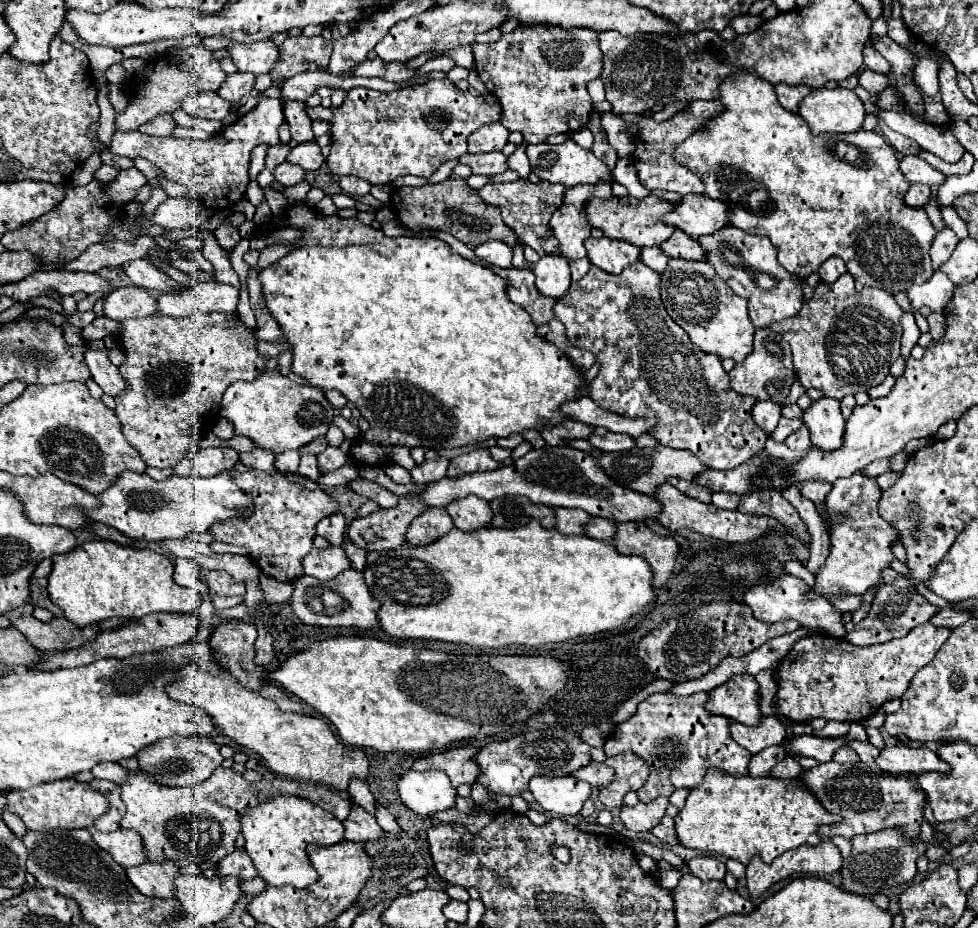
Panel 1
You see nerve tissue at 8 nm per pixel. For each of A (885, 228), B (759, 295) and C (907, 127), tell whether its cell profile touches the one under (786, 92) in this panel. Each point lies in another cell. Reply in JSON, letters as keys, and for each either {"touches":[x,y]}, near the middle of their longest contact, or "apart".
{"A":{"touches":[782,104]},"B":"apart","C":"apart"}

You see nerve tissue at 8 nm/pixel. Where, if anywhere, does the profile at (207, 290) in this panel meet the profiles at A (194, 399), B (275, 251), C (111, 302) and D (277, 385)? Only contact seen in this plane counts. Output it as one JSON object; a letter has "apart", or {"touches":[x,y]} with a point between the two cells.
{"A":{"touches":[195,312]},"B":"apart","C":{"touches":[156,304]},"D":"apart"}

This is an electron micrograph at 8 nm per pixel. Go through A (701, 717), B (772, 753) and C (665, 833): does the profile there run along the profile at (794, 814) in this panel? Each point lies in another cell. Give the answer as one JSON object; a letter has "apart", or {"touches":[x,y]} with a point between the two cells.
{"A":{"touches":[721,772]},"B":{"touches":[757,777]},"C":{"touches":[674,827]}}

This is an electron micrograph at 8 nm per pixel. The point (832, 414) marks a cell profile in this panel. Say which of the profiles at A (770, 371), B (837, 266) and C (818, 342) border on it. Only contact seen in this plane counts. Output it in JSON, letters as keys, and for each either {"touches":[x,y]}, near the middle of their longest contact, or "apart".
{"A":"apart","B":"apart","C":{"touches":[832,398]}}

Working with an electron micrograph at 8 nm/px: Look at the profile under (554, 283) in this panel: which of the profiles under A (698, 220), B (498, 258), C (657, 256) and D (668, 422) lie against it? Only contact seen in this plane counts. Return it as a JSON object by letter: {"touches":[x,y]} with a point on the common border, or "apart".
{"A":"apart","B":"apart","C":"apart","D":{"touches":[565,293]}}

